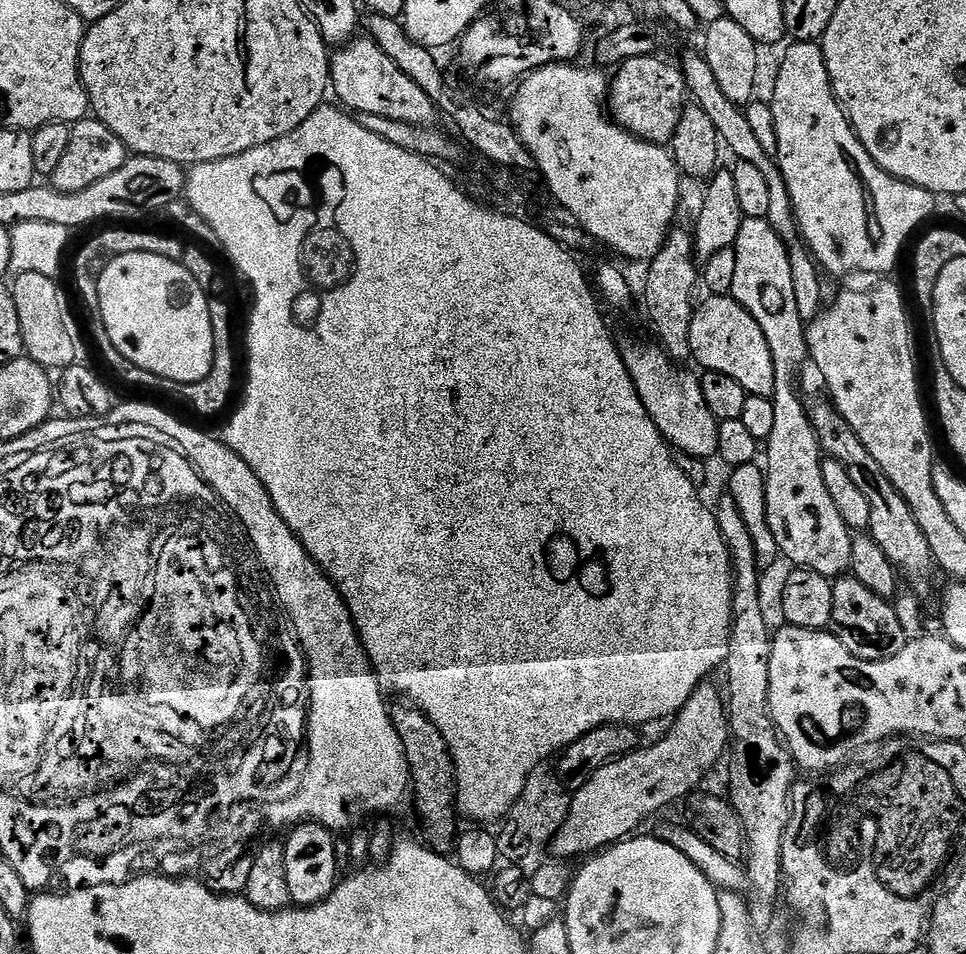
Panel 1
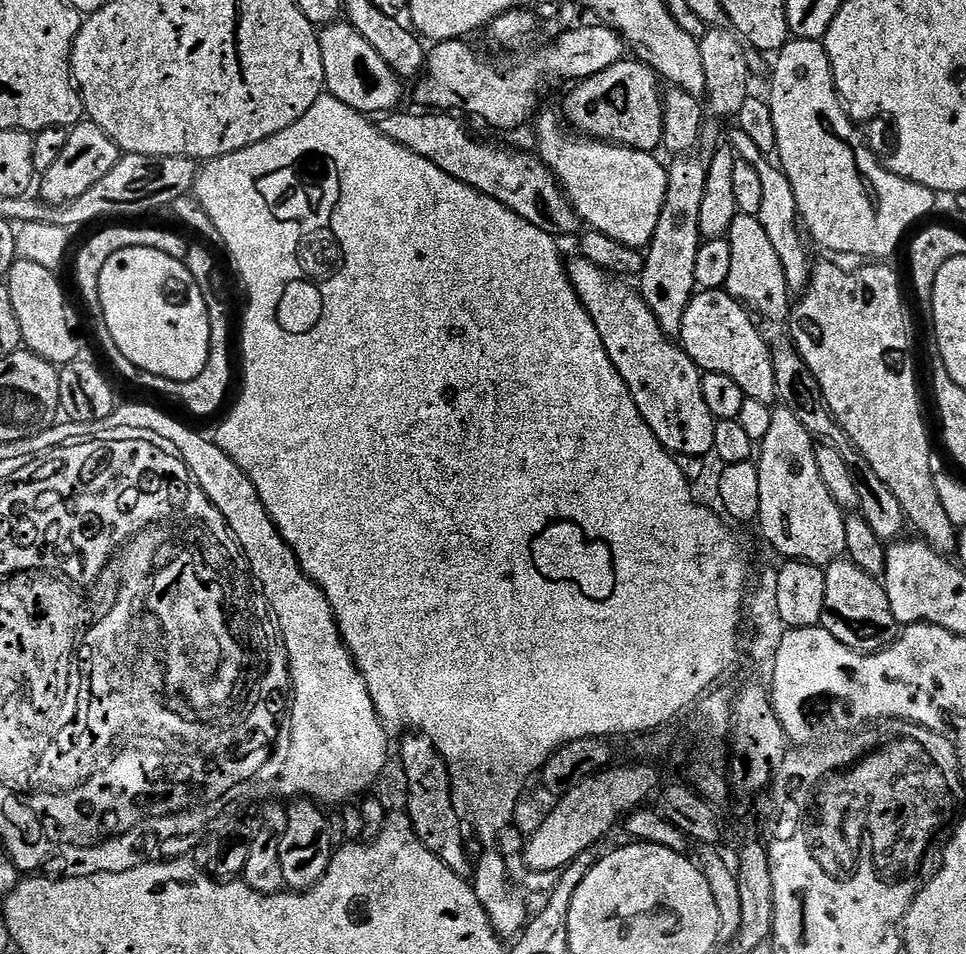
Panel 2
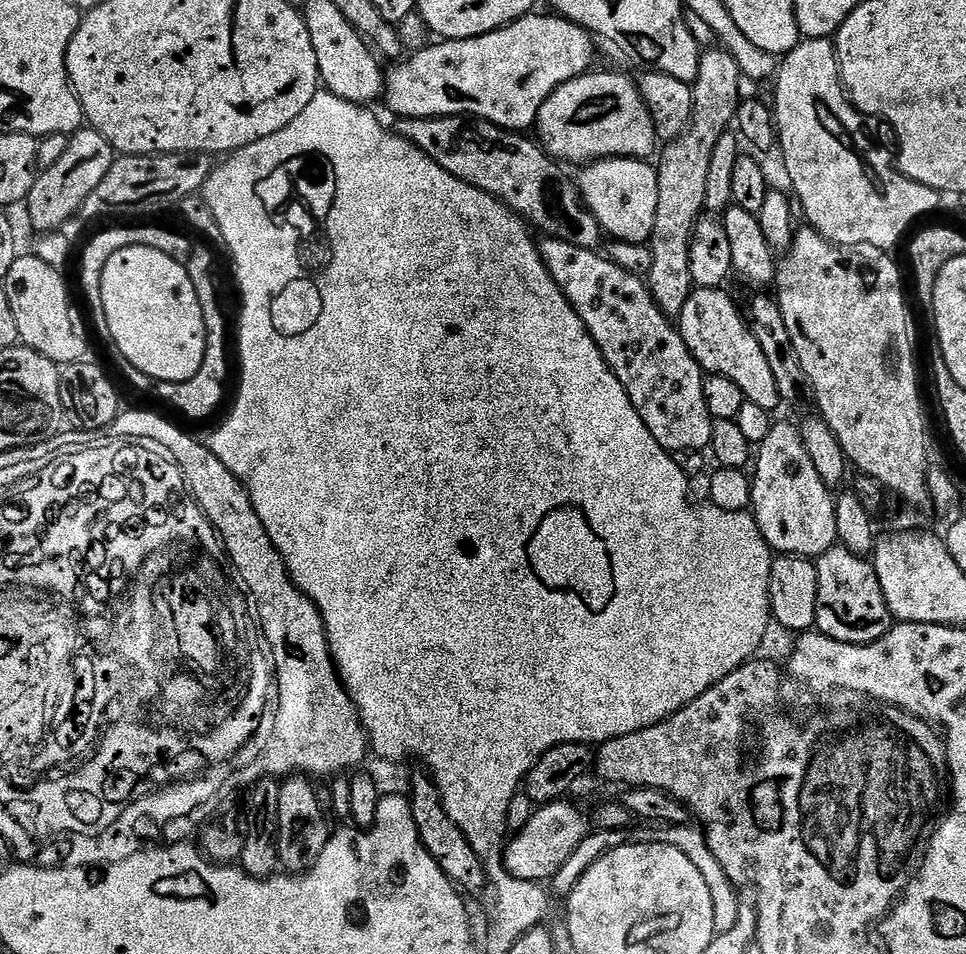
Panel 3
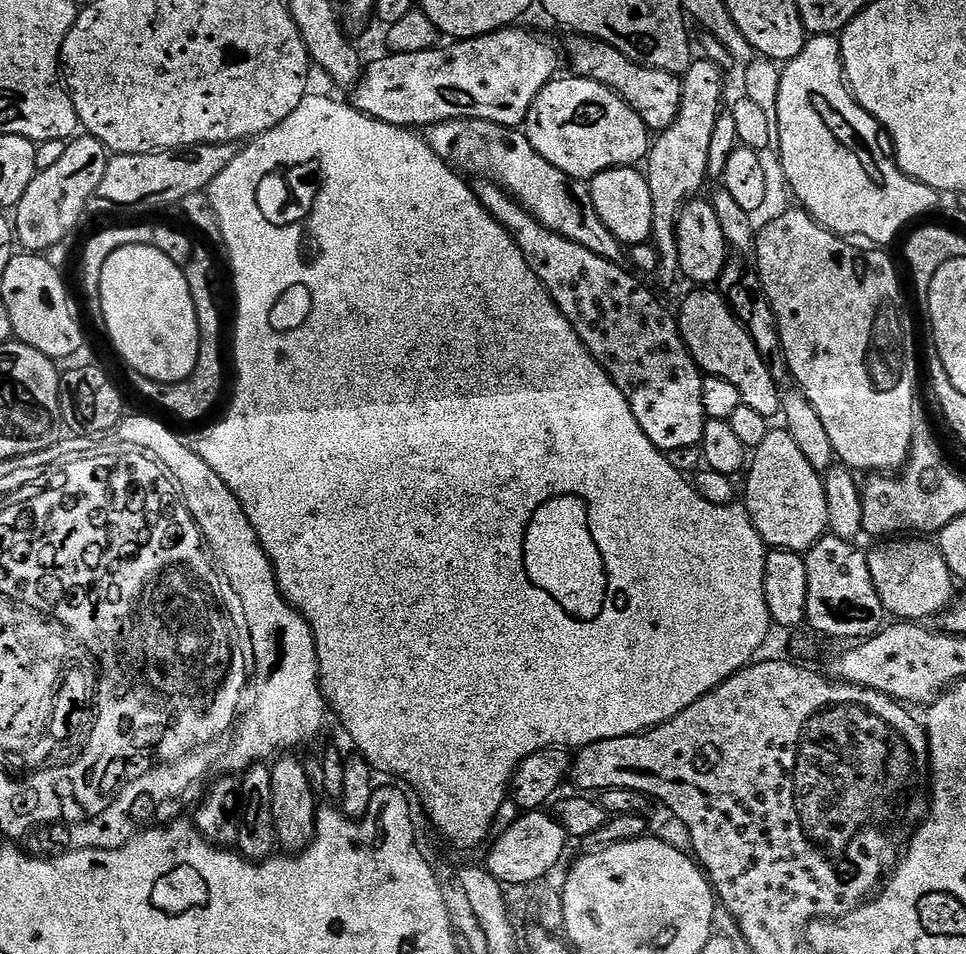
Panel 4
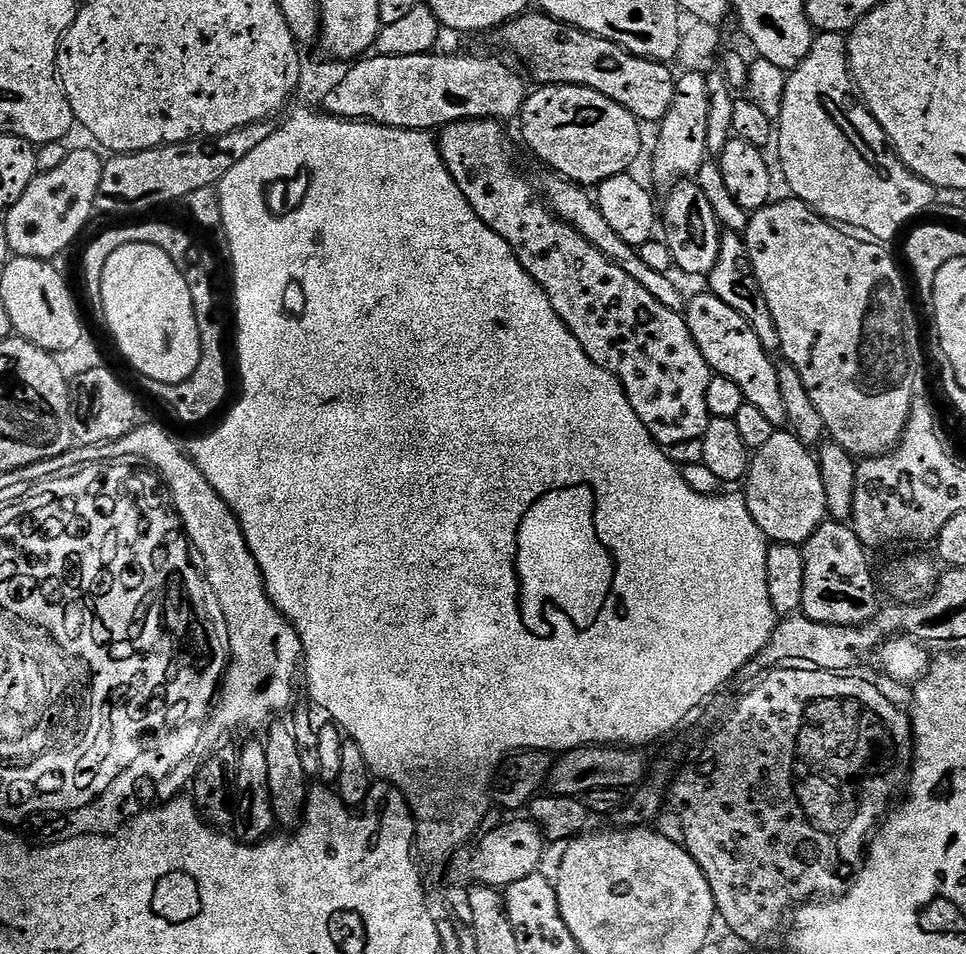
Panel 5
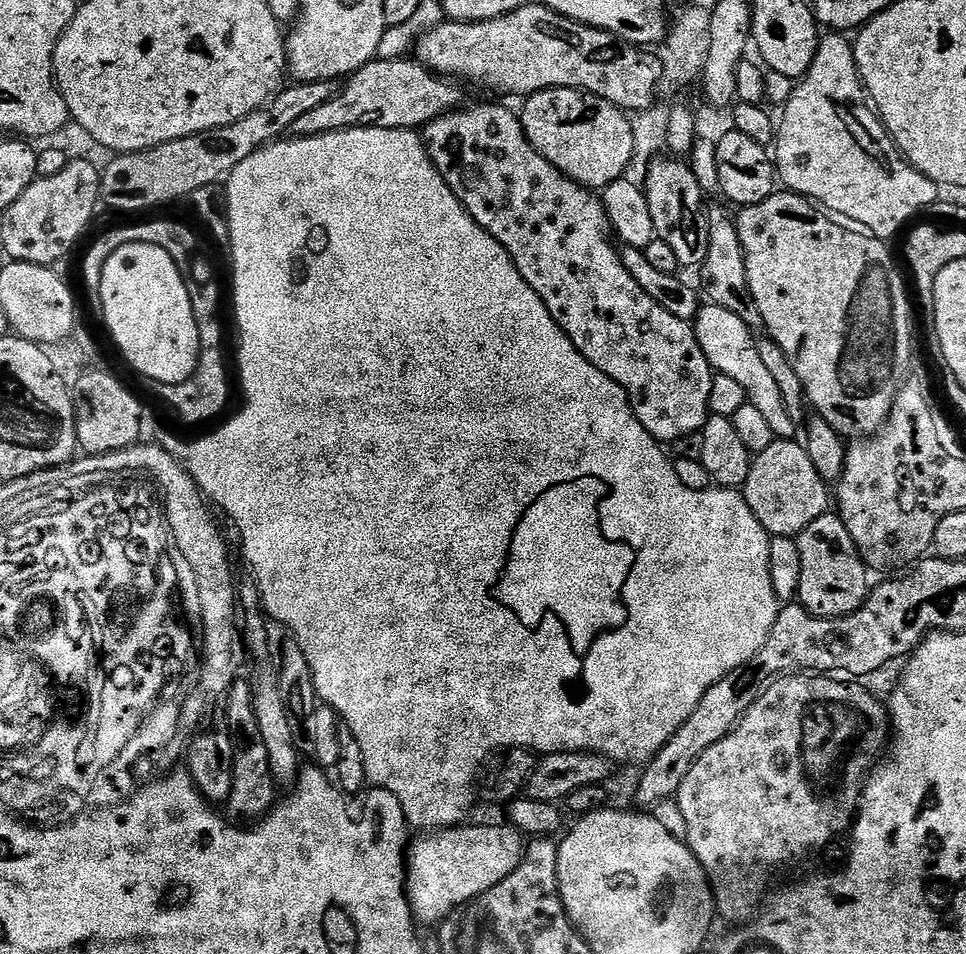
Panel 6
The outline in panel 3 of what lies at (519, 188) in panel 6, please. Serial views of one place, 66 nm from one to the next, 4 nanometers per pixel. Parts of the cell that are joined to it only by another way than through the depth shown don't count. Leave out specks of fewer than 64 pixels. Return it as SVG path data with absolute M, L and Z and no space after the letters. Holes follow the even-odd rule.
M551 238L541 239L538 247L546 270L574 306L577 321L586 326L626 394L630 394L646 430L673 454L707 449L714 421L706 410L705 373L680 337L679 327L654 302L647 283L590 248Z

